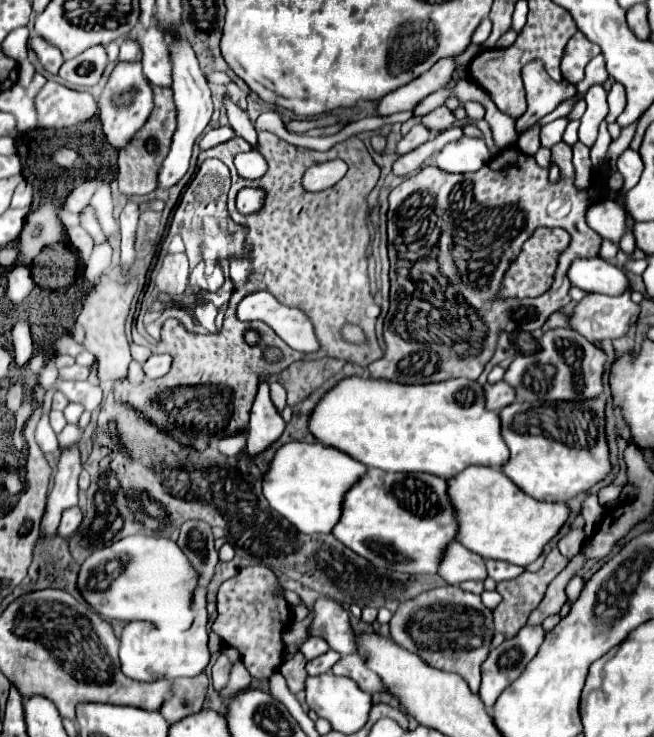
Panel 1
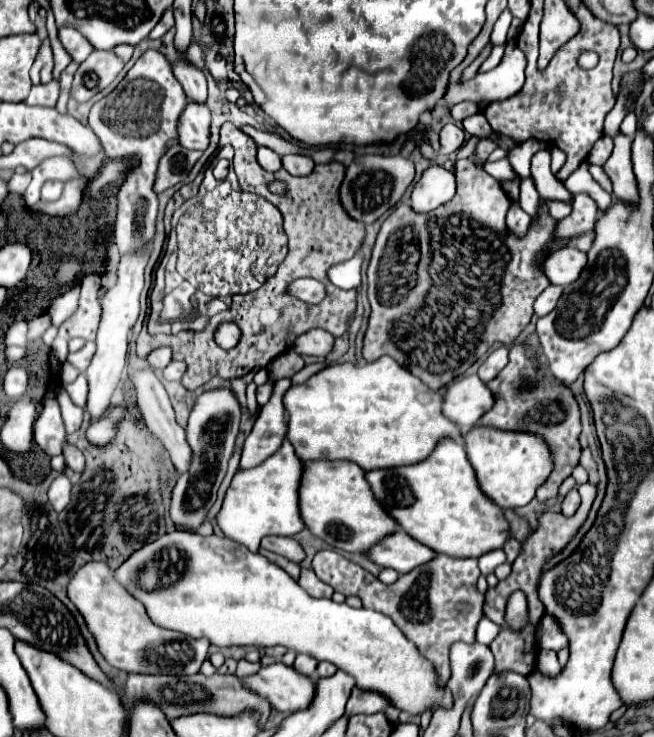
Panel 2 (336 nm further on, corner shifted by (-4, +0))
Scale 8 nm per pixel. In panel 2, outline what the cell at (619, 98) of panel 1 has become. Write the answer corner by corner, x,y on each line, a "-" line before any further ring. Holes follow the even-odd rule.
618,132
614,138
614,152
604,164
604,172
614,184
614,196
624,204
636,204
638,182
632,172
632,138

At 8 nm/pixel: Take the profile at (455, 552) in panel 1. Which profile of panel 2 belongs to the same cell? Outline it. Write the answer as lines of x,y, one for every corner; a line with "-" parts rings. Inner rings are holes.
398,530
392,536
386,536
384,542
376,544
376,548
372,548
372,552
366,556
380,566
394,568
396,572
406,574
406,572
412,572
414,568
434,560
436,552
432,548
420,544
418,540
414,540
404,530

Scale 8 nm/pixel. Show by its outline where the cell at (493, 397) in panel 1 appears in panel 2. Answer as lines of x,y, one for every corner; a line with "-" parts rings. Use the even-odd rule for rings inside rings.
476,374
457,376
448,384
448,392
444,396
444,416
462,430
472,428
492,406
494,394

